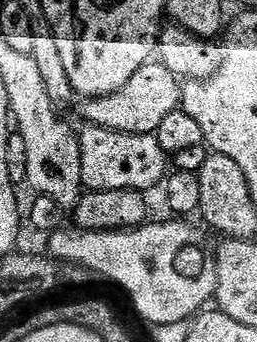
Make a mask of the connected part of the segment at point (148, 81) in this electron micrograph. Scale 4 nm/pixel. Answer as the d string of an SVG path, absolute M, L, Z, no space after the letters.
M148 63L125 83L117 91L113 91L104 97L92 97L84 100L84 122L92 125L100 125L106 129L112 129L118 133L156 133L165 123L169 114L176 112L181 105L181 81L180 78L158 63Z

